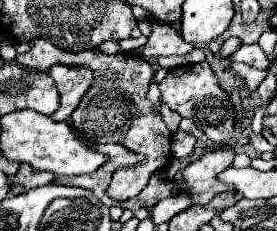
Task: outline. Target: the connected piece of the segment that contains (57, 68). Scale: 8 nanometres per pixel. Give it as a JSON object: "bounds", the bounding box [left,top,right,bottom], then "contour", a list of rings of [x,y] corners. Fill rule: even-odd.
{"bounds":[48,65,94,121],"contour":[[[54,65],[48,75],[54,79],[58,93],[60,93],[60,109],[52,115],[54,121],[68,119],[74,109],[80,105],[80,99],[84,97],[86,89],[90,89],[94,73],[90,67],[66,67],[66,65]]]}

